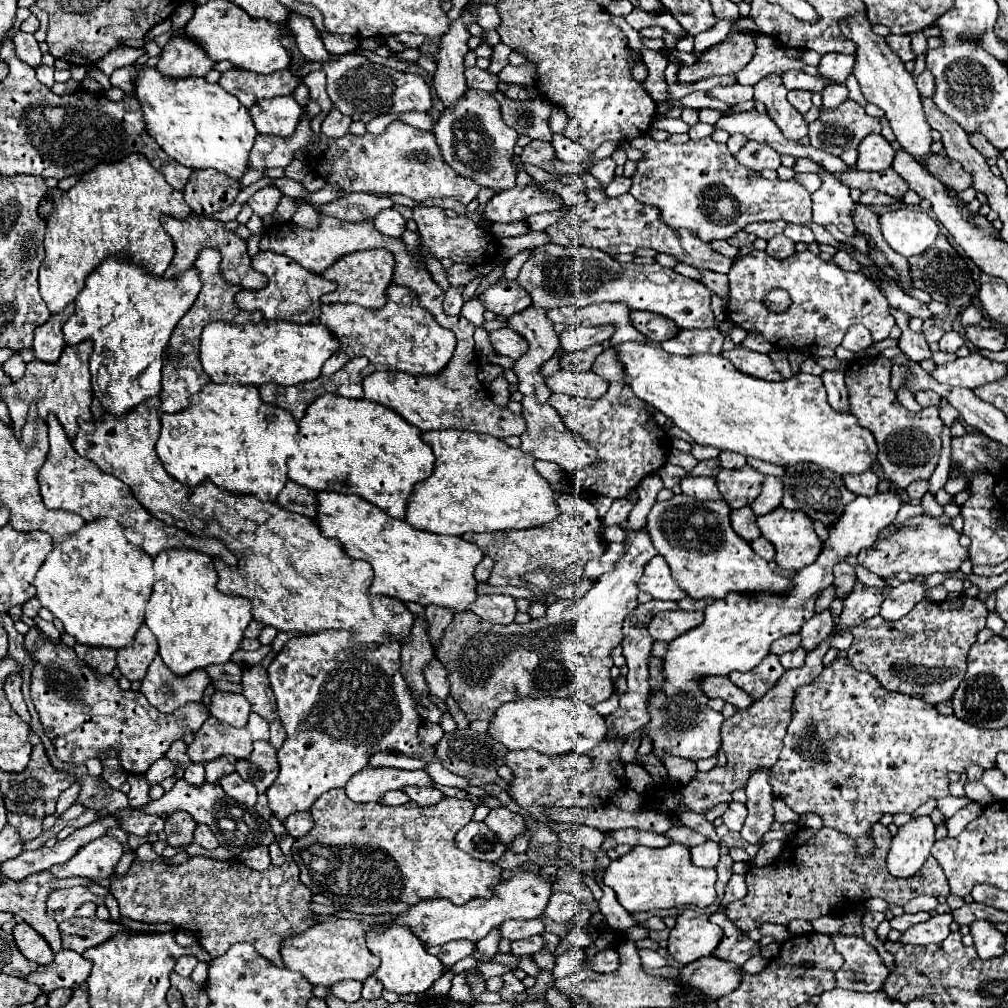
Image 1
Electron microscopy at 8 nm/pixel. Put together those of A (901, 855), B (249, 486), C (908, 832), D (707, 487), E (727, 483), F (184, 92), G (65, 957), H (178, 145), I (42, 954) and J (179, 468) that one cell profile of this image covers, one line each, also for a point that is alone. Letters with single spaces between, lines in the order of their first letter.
A C
B J
D
E
F H
G
I

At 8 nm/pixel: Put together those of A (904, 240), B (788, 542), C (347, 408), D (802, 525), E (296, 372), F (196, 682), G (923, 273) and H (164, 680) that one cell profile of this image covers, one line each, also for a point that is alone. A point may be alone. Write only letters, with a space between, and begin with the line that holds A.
A
B D
C
E
F H
G

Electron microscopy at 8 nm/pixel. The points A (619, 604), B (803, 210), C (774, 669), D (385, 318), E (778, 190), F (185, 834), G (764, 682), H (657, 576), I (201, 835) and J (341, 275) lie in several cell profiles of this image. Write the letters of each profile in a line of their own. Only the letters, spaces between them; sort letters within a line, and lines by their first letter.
A
B E
C G
D
F
H
I
J

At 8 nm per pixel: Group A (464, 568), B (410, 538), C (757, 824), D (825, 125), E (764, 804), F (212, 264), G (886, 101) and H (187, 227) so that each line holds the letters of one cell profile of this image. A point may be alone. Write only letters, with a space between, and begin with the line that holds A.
A B
C E
D
F
G
H

